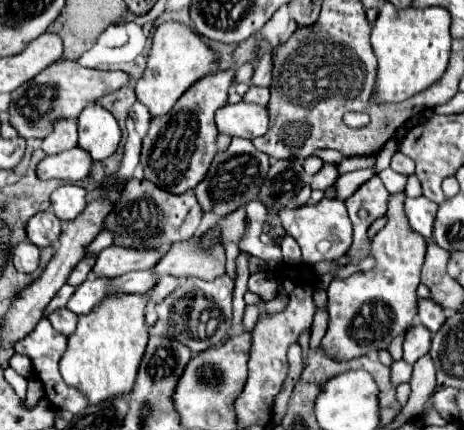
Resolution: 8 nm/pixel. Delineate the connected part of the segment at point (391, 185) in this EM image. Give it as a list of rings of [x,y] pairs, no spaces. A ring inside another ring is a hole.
[[[392,168],[382,170],[378,176],[382,178],[382,182],[384,182],[384,186],[388,188],[388,192],[400,192],[400,190],[404,190],[404,186],[406,186],[406,176],[400,174],[400,172],[394,172]]]

